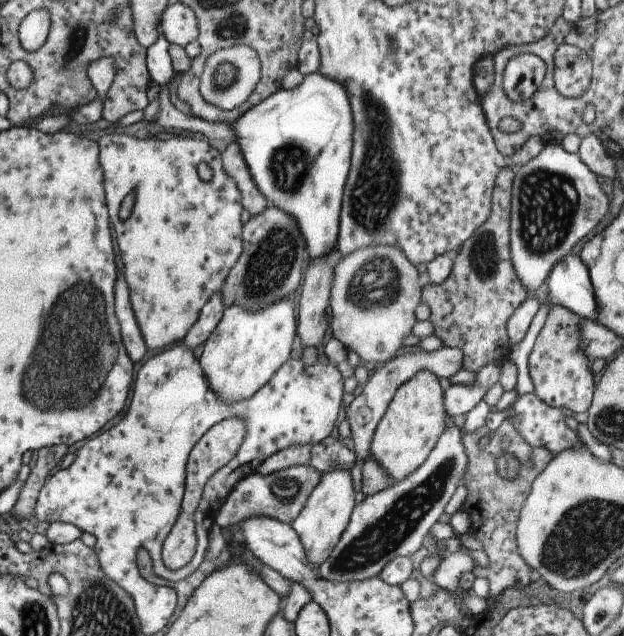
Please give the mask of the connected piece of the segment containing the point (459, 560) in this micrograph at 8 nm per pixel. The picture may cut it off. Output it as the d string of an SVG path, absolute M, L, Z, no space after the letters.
M465 551L447 554L435 569L429 578L437 588L446 590L451 593L458 592L458 579L461 573L472 571L472 567L477 566L473 559Z

